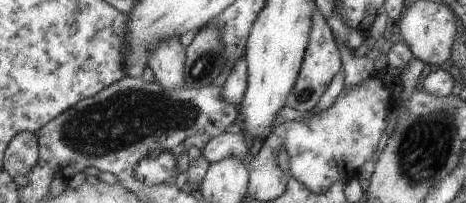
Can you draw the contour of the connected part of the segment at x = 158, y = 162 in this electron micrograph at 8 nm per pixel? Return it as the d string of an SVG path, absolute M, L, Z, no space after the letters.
M163 150L159 156L145 156L135 165L135 178L146 185L162 185L174 178L179 151Z

